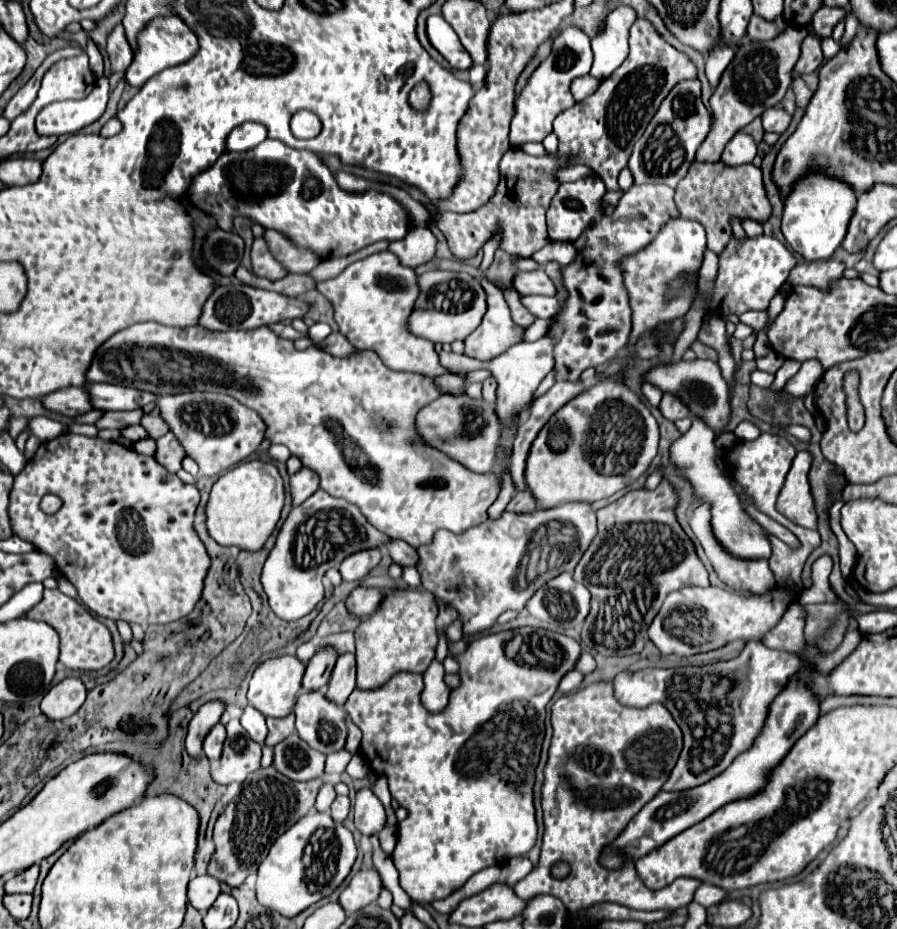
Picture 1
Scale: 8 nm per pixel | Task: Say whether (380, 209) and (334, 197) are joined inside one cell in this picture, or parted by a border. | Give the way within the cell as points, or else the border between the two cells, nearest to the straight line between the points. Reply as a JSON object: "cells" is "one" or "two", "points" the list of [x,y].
{"cells":"one","points":[[383,210],[385,203]]}

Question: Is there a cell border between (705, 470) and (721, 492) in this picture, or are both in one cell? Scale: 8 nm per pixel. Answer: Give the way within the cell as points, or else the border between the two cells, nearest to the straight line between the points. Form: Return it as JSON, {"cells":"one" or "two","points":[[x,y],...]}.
{"cells":"one","points":[[710,481]]}

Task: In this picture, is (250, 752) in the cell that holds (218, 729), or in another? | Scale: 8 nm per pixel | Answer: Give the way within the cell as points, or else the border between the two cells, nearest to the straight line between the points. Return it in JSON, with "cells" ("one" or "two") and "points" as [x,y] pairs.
{"cells":"two","points":[[217,762],[221,757],[223,751],[223,744],[227,737],[227,729],[225,728],[225,726]]}

